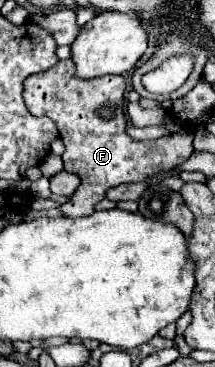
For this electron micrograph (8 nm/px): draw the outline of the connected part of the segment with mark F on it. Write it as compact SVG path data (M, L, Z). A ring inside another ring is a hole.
M60 60L56 68L42 72L40 76L30 76L24 82L24 100L32 116L48 116L66 146L62 160L64 170L80 178L80 186L59 208L45 211L51 218L68 216L78 218L94 212L94 204L106 196L106 190L122 182L144 182L148 176L158 172L170 172L182 162L186 162L192 152L194 132L180 130L172 136L160 140L132 140L126 134L126 82L122 76L96 76L80 78L76 76L76 66L72 60Z

